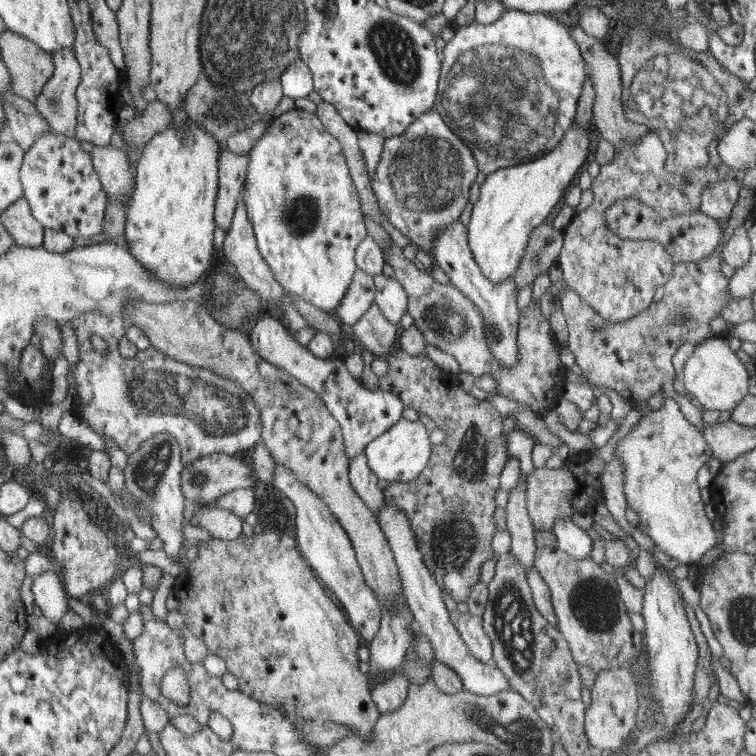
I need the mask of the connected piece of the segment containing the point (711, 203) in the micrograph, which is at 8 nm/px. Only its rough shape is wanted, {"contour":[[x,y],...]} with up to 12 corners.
{"contour":[[731,176],[703,190],[700,210],[728,222],[740,186]]}

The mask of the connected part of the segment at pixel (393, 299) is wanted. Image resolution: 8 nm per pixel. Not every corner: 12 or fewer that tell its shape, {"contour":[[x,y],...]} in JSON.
{"contour":[[373,275],[375,303],[399,324],[407,312],[408,295],[397,279]]}

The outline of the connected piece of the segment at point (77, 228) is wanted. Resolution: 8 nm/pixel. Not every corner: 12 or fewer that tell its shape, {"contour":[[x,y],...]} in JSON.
{"contour":[[52,130],[23,160],[45,229],[102,234],[107,194],[80,141]]}

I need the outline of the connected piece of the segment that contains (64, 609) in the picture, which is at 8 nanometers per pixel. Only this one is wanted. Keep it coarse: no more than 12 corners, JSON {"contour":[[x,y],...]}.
{"contour":[[33,576],[35,604],[59,625],[69,608],[62,578]]}

